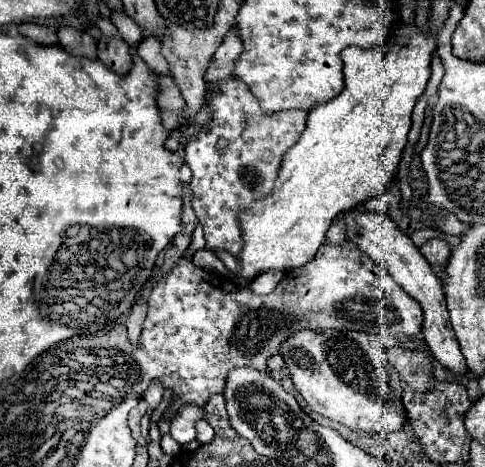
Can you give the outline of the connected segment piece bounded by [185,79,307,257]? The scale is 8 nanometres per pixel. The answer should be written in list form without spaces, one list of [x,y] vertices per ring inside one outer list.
[[[239,79],[209,83],[209,91],[217,93],[207,101],[211,111],[209,123],[201,129],[201,133],[187,139],[185,163],[193,173],[193,209],[205,231],[207,249],[225,249],[237,257],[243,247],[237,215],[249,205],[249,201],[255,201],[271,191],[281,157],[303,133],[307,113],[291,109],[265,115],[259,111],[259,103],[249,87]]]

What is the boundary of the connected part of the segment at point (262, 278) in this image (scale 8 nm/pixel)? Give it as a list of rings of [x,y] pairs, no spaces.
[[[265,271],[265,273],[257,275],[257,277],[251,281],[249,289],[251,289],[253,293],[257,293],[257,295],[269,295],[269,293],[277,287],[277,283],[279,283],[281,279],[283,279],[283,273],[281,273],[281,271]]]

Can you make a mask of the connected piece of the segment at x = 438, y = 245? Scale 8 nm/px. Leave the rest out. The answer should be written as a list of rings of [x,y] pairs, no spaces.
[[[429,239],[425,241],[419,251],[423,253],[423,257],[431,263],[431,265],[445,265],[447,257],[449,257],[449,245],[443,239]]]

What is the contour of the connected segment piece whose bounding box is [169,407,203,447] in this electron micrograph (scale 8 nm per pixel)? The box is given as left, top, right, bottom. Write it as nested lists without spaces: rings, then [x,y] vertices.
[[[183,407],[179,419],[175,419],[175,421],[171,423],[169,435],[183,447],[185,443],[189,443],[189,441],[195,439],[195,429],[193,429],[193,425],[195,425],[195,421],[201,419],[201,417],[203,417],[201,407]]]

